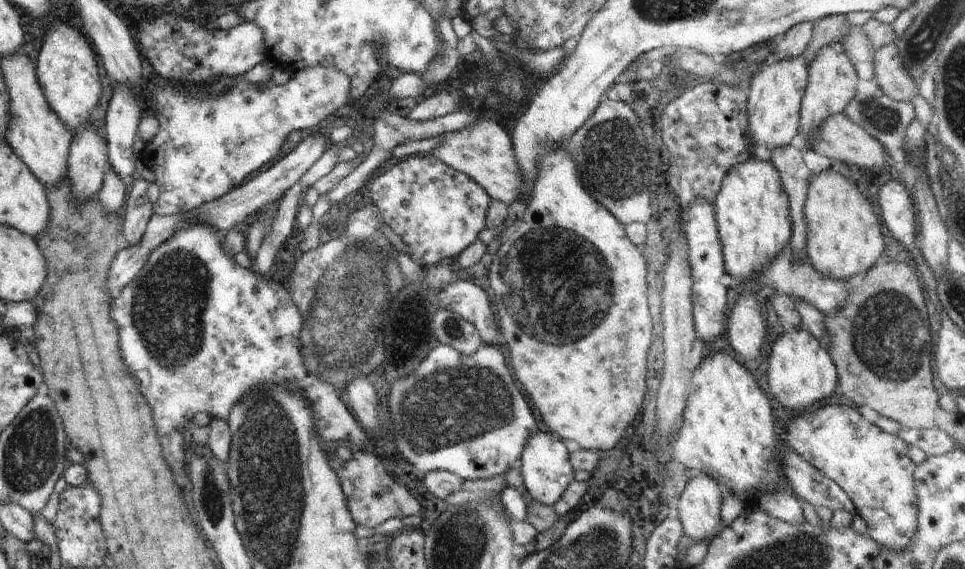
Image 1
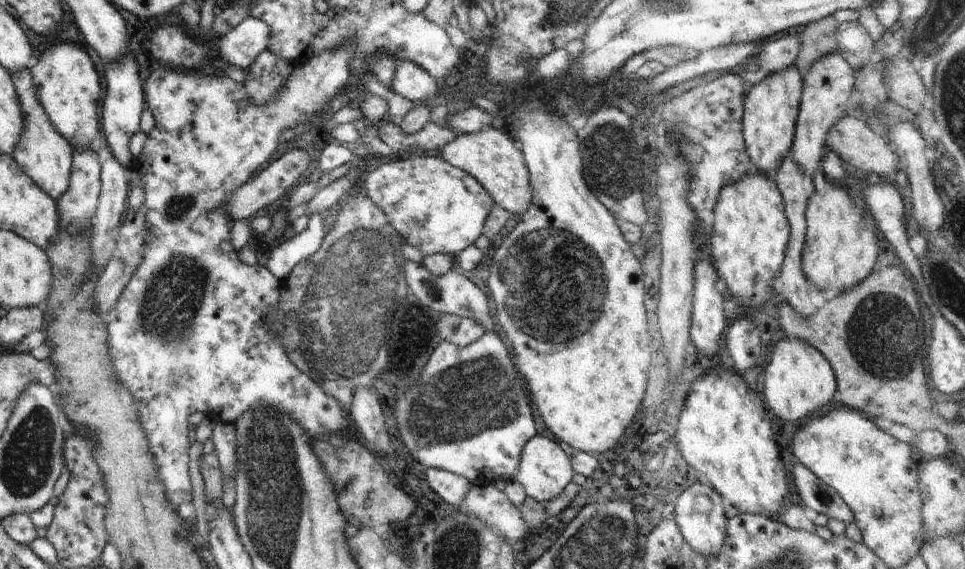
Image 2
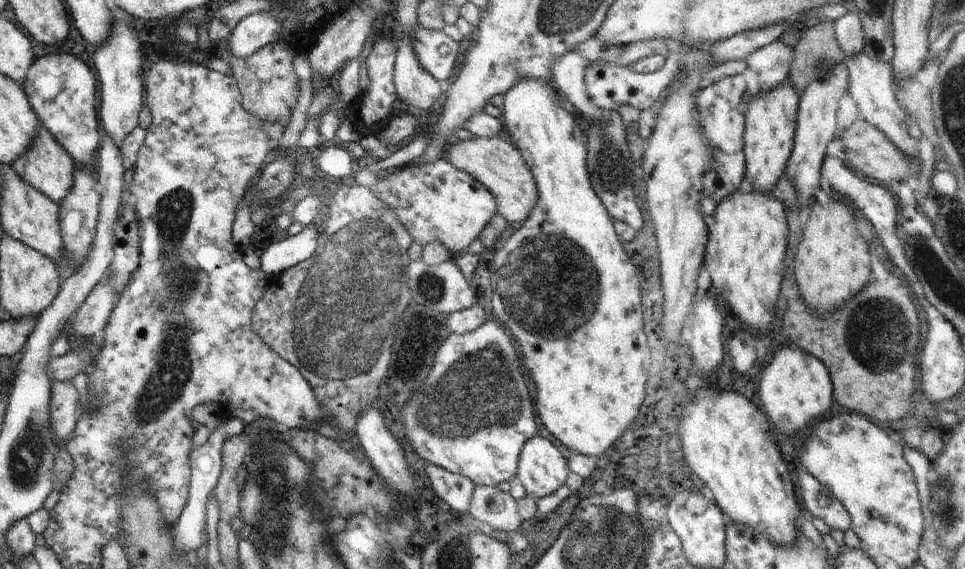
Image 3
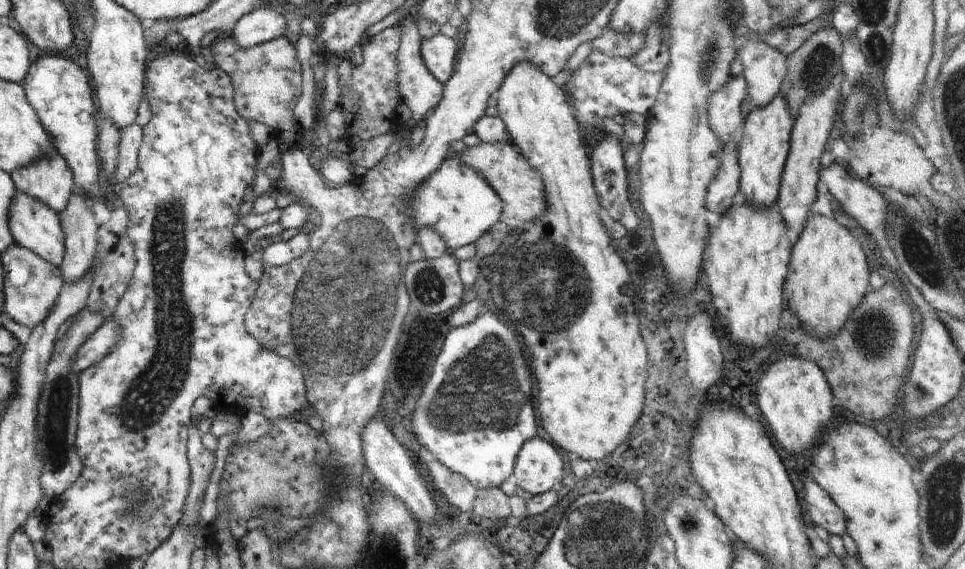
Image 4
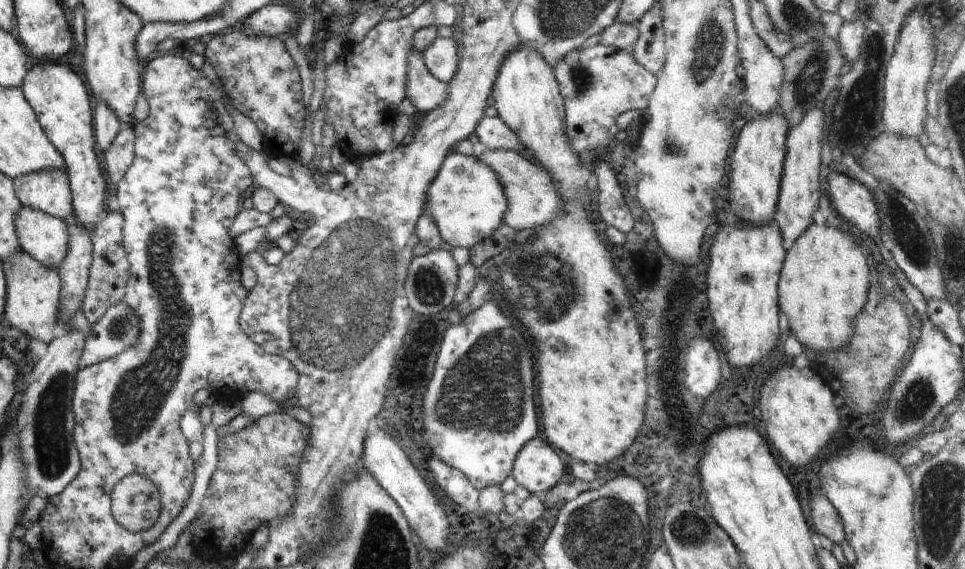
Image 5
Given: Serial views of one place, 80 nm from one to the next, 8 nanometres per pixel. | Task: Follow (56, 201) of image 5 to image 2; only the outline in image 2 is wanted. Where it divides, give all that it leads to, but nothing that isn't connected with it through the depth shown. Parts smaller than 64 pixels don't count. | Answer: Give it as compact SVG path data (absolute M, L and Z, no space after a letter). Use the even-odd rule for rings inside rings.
M24 67L14 72L9 72L15 91L17 92L18 104L21 106L23 116L22 134L18 142L13 146L14 160L19 167L55 201L62 196L69 185L71 173L71 156L73 148L50 122L48 115L44 112L43 106L39 103L36 87L29 71Z

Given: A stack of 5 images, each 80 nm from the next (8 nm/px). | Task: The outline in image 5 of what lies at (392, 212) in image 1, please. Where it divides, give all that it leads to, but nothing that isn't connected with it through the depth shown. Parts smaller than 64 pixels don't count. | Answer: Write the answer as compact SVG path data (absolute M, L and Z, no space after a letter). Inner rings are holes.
M452 150L445 156L438 174L428 187L427 197L423 204L423 212L430 215L429 217L438 227L445 247L461 246L470 250L476 243L481 243L481 240L488 239L498 227L503 226L503 216L506 212L507 204L505 191L496 173L492 172L491 168L482 164L476 158L476 154L463 155L458 153L458 151Z

